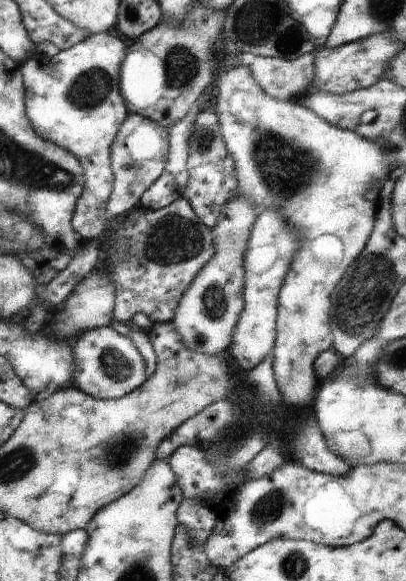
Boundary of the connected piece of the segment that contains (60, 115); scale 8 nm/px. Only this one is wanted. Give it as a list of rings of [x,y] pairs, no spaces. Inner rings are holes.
[[[109,32],[92,34],[71,48],[60,50],[57,55],[49,58],[46,55],[32,55],[24,63],[22,69],[27,99],[25,106],[33,128],[48,141],[64,146],[81,162],[86,177],[86,187],[79,197],[78,207],[74,213],[74,228],[86,241],[102,239],[109,221],[107,201],[111,197],[114,174],[111,168],[111,145],[114,143],[120,126],[130,115],[130,107],[125,101],[120,86],[120,67],[128,54],[125,41]]]

